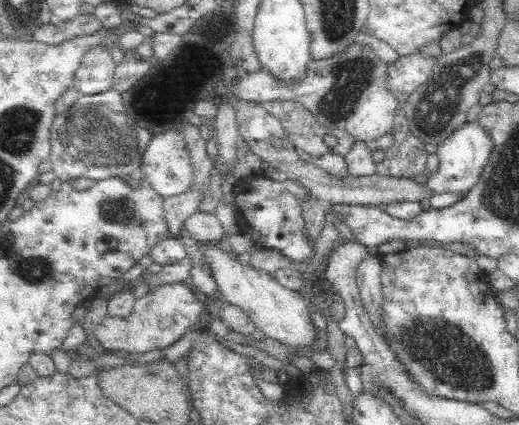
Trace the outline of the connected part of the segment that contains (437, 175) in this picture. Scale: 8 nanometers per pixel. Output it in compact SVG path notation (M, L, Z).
M467 122L457 128L441 145L436 152L438 159L438 170L428 178L427 185L433 189L434 194L444 192L458 193L469 191L477 184L485 170L487 162L491 159L494 150L494 143L491 134L480 124Z

